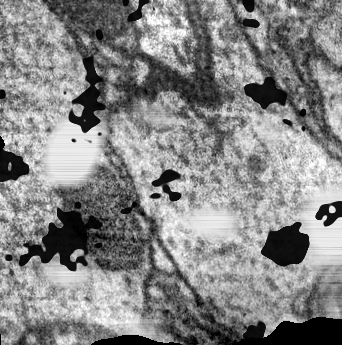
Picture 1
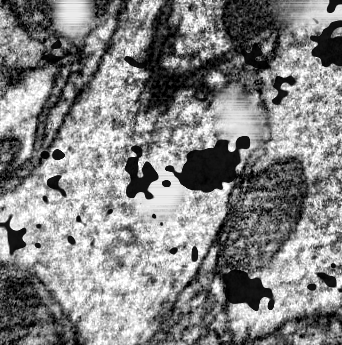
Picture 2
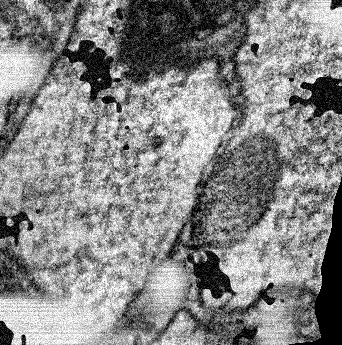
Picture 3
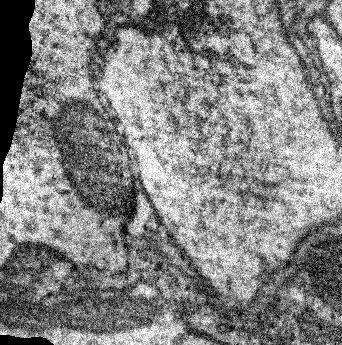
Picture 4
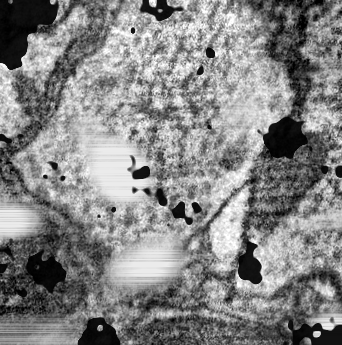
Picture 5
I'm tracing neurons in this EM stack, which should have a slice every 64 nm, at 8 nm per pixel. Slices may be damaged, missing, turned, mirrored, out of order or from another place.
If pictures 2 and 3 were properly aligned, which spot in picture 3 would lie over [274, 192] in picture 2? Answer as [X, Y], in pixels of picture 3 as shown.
[242, 178]

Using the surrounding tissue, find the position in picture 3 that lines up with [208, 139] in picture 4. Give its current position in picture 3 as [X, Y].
[130, 157]

